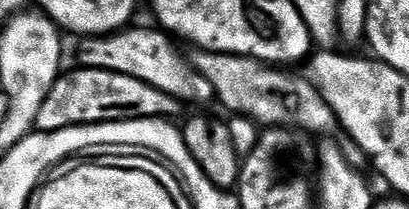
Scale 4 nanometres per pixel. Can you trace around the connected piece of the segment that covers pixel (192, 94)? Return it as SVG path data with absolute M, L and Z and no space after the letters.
M130 26L116 35L90 35L82 38L77 47L77 63L91 69L134 75L139 81L180 99L182 104L213 103L215 96L210 82L196 70L188 58L177 52L178 44L164 30L148 31L145 27Z

